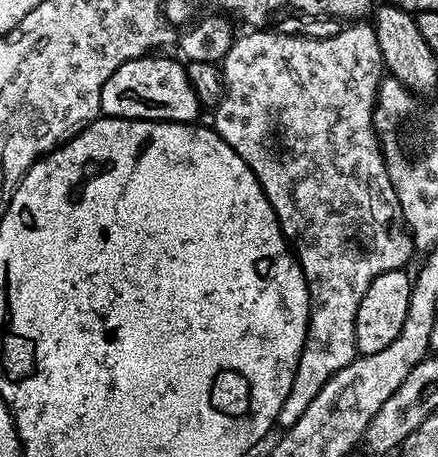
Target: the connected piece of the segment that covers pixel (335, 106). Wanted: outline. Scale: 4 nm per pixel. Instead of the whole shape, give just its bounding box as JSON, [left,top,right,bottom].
[214,20,414,428]

